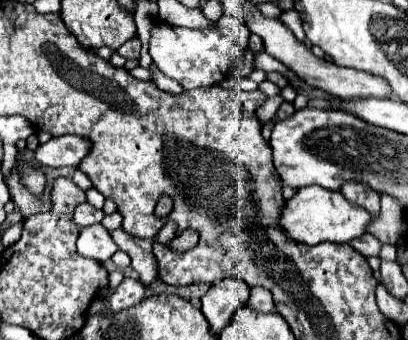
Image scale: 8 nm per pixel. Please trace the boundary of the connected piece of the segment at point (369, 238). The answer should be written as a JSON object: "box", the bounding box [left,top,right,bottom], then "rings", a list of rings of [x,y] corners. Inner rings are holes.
{"box":[350,233,382,257],"rings":[[[364,233],[364,237],[358,237],[356,241],[350,241],[350,245],[362,253],[364,257],[372,257],[372,255],[378,255],[380,249],[382,249],[382,241],[376,239],[372,233]]]}

